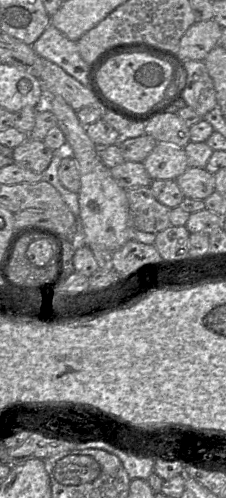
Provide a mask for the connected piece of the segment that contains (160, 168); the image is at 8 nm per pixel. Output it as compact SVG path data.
M158 143L142 162L152 180L175 180L188 168L183 148Z

